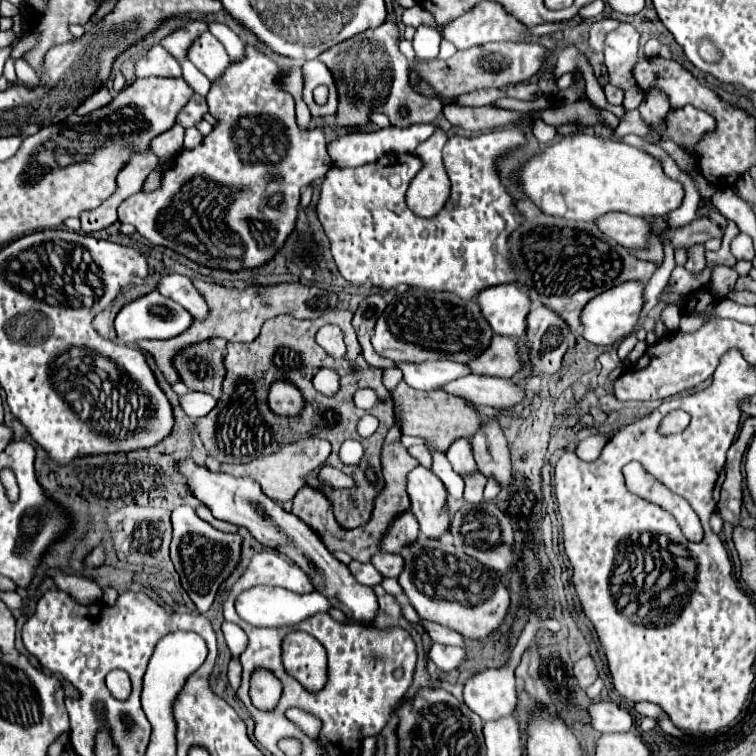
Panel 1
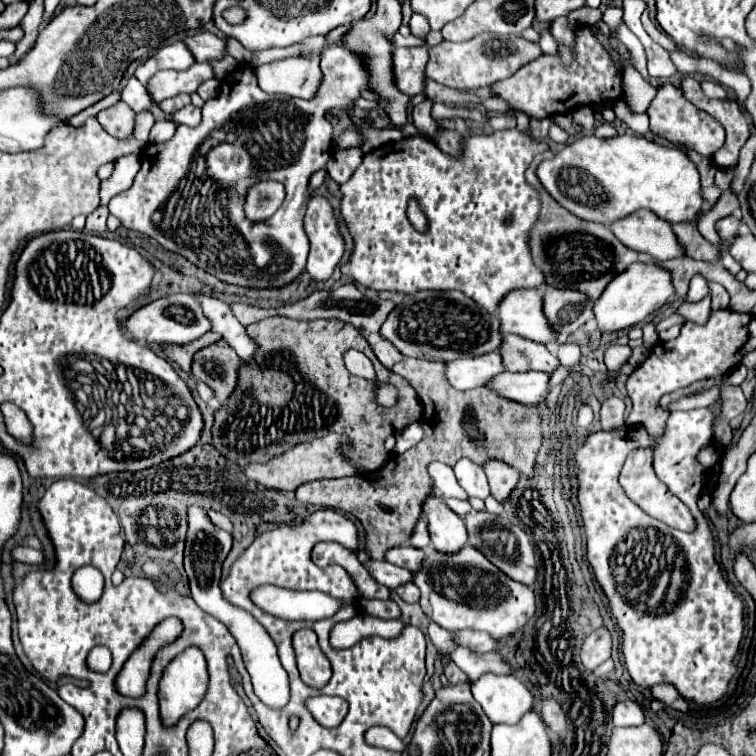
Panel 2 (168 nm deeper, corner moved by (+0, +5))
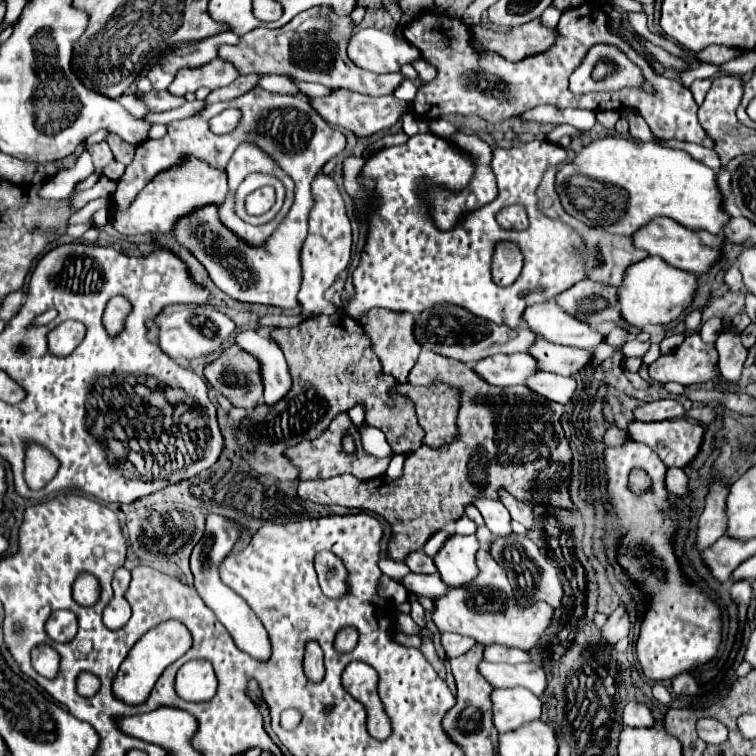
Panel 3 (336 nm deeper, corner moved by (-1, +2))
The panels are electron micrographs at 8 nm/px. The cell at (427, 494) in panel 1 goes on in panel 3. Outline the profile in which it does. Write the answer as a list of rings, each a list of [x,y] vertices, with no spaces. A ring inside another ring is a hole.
[[[452,533],[448,543],[444,543],[442,549],[434,555],[438,573],[448,587],[470,583],[472,577],[476,577],[476,563],[474,563],[476,551],[478,551],[476,535],[462,537]]]

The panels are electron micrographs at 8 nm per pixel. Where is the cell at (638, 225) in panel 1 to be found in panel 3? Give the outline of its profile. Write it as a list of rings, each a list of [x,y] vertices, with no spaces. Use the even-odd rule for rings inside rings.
[[[656,217],[650,223],[646,223],[644,227],[640,227],[634,235],[632,241],[638,249],[648,251],[648,255],[656,255],[662,261],[666,261],[668,265],[676,267],[676,269],[684,269],[688,273],[706,273],[720,257],[720,247],[722,241],[716,235],[708,235],[706,231],[700,233],[692,233],[684,227],[680,227],[676,221],[672,219],[664,219],[664,217]]]

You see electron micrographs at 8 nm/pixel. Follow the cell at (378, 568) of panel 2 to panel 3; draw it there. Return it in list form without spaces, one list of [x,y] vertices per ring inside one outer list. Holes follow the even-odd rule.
[[[408,573],[404,579],[400,579],[400,583],[406,587],[408,593],[416,593],[416,595],[426,595],[426,597],[440,597],[446,591],[444,581],[440,579],[438,573],[434,575],[418,575],[418,573]]]

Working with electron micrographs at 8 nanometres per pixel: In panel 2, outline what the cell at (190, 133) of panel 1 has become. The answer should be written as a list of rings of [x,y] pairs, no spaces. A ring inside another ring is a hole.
[[[133,76],[133,78],[129,78],[127,86],[121,90],[119,100],[121,100],[121,102],[125,102],[127,106],[131,106],[135,112],[139,112],[139,110],[143,110],[143,108],[151,110],[155,121],[173,121],[171,120],[171,116],[169,114],[165,114],[157,104],[151,103],[147,90],[145,90],[145,86],[143,86],[135,76]]]

